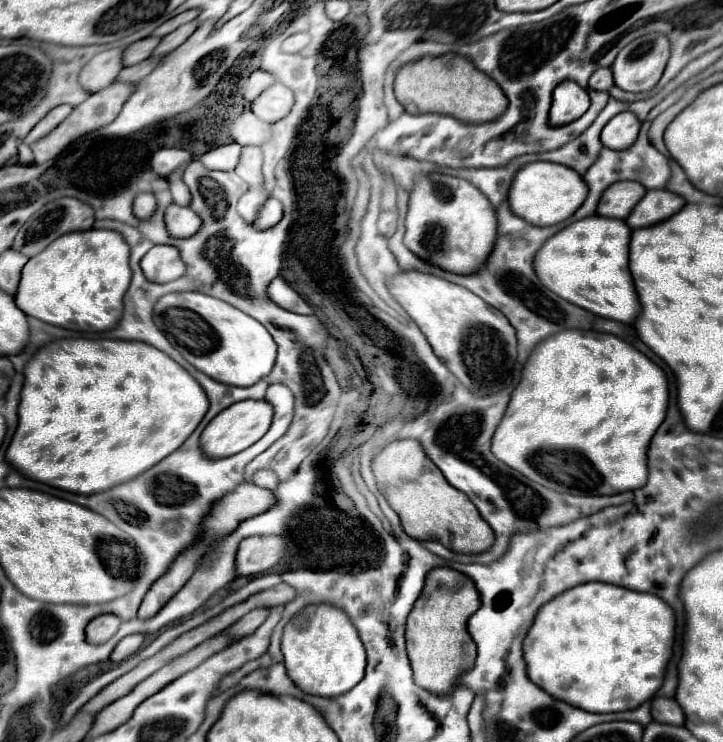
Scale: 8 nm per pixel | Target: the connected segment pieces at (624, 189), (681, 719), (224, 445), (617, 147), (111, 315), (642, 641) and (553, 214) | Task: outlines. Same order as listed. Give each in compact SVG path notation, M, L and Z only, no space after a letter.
M617 181L601 197L597 213L601 217L627 219L633 207L645 197L647 189L637 181Z
M655 697L651 701L651 715L655 721L669 723L669 725L683 725L685 723L685 715L683 715L681 707L677 705L677 701L667 699L667 697Z
M237 401L233 405L229 405L227 409L223 409L219 415L215 415L209 425L203 429L199 441L201 441L201 451L207 457L219 459L219 457L229 457L235 455L243 449L247 449L249 445L253 445L255 441L259 441L269 425L271 425L271 417L273 417L273 407L267 401Z
M619 113L605 125L601 133L601 143L613 151L625 151L637 141L639 129L641 123L633 113Z
M89 229L81 233L67 233L65 237L59 237L45 249L45 253L39 253L37 257L31 257L21 273L21 283L15 295L17 307L39 321L45 321L49 325L65 327L78 332L104 332L113 329L117 321L121 319L123 311L123 293L129 289L131 281L131 269L129 269L129 245L125 239L109 229Z
M583 583L545 603L523 649L529 679L591 713L637 709L653 699L673 655L675 611L657 595L609 583Z
M535 161L525 165L519 173L517 179L513 179L511 191L509 191L509 205L513 213L519 217L525 217L525 221L537 225L537 227L551 227L561 221L567 221L587 199L589 187L583 181L583 177L559 163L549 163L549 161Z

